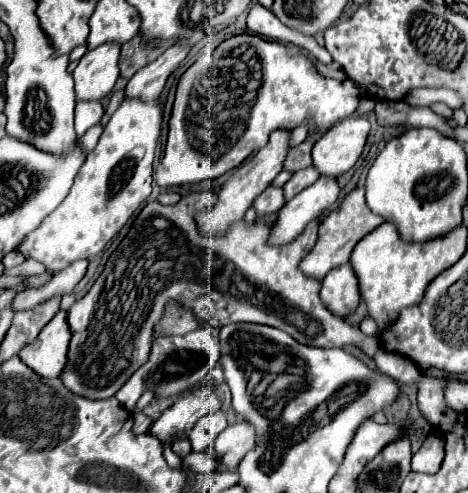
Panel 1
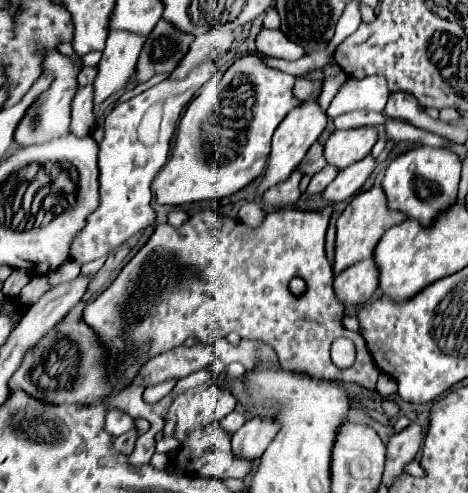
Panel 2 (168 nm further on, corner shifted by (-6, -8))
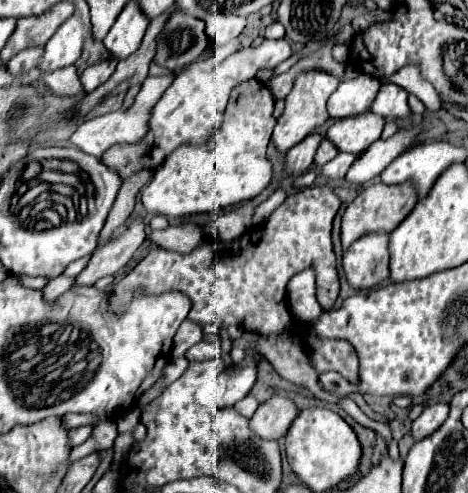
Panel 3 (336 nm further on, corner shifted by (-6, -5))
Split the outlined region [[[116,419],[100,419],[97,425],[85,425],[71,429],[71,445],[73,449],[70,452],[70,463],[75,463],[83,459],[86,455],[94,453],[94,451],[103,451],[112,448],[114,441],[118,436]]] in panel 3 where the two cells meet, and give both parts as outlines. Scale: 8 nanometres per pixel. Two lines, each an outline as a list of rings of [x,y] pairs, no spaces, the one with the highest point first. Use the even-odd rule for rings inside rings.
[[[100,419],[94,426],[92,435],[87,441],[79,446],[73,446],[70,452],[70,463],[75,463],[83,459],[86,455],[94,453],[94,451],[103,451],[112,448],[114,441],[118,436],[116,419]]]
[[[85,425],[77,427],[77,429],[71,429],[71,445],[79,446],[81,443],[87,441],[88,437],[92,435],[94,431],[93,425]]]

